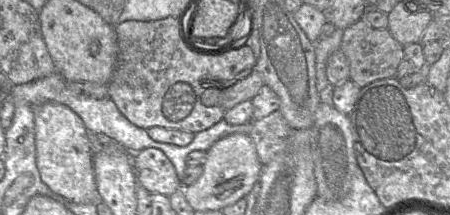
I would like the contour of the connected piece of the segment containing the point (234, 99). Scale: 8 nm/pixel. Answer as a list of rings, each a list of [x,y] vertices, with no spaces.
[[[253,67],[248,71],[243,71],[226,89],[205,87],[201,102],[206,107],[217,106],[228,111],[241,102],[252,100],[263,85],[261,73]]]

